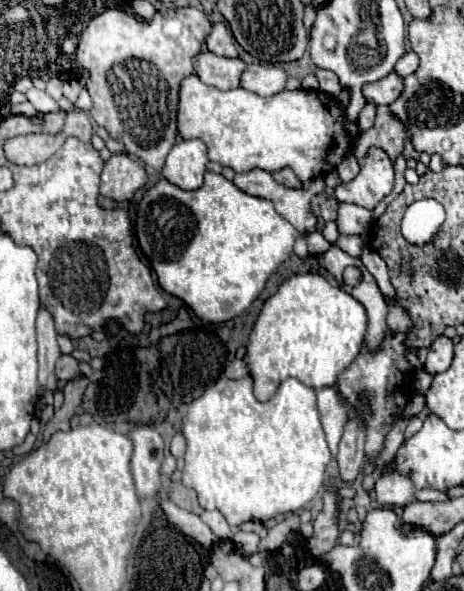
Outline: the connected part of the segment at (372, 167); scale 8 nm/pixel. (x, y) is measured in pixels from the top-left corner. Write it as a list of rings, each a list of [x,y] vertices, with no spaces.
[[[370,148],[360,172],[354,180],[336,186],[336,198],[340,202],[352,202],[364,208],[374,208],[394,188],[394,164],[390,156],[380,148]]]

